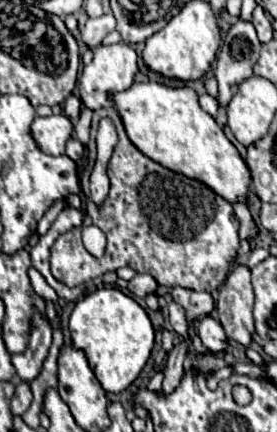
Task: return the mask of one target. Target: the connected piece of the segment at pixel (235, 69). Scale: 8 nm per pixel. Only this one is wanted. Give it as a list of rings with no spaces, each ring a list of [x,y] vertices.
[[[245,19],[233,23],[217,55],[215,79],[219,83],[219,103],[227,105],[239,83],[253,75],[251,69],[259,57],[259,51],[261,43],[253,23]]]

